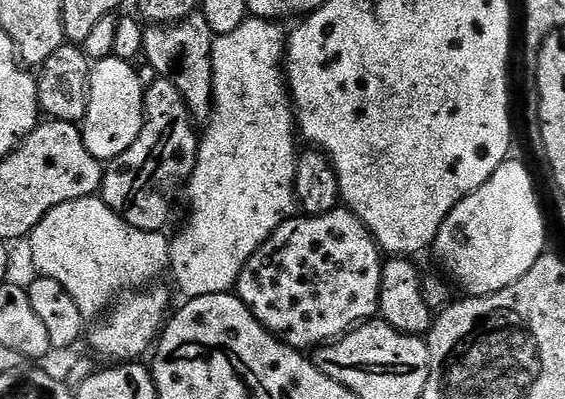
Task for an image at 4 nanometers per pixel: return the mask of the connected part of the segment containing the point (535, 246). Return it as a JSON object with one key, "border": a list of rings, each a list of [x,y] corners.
{"border":[[[515,157],[509,158],[474,193],[470,193],[442,221],[442,229],[438,229],[438,237],[434,244],[436,259],[444,266],[443,274],[449,280],[456,279],[458,286],[469,296],[493,295],[506,285],[514,285],[518,277],[526,277],[530,269],[534,269],[534,261],[545,254],[544,247],[544,211],[540,208],[540,199],[536,196],[536,183],[524,163],[519,163]]]}

